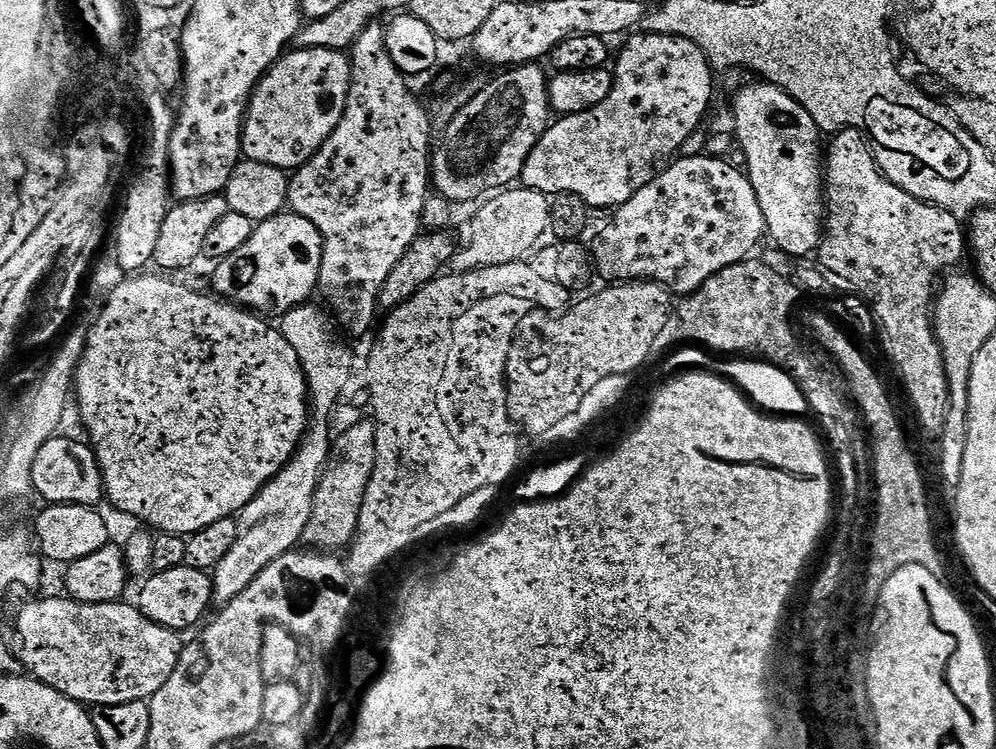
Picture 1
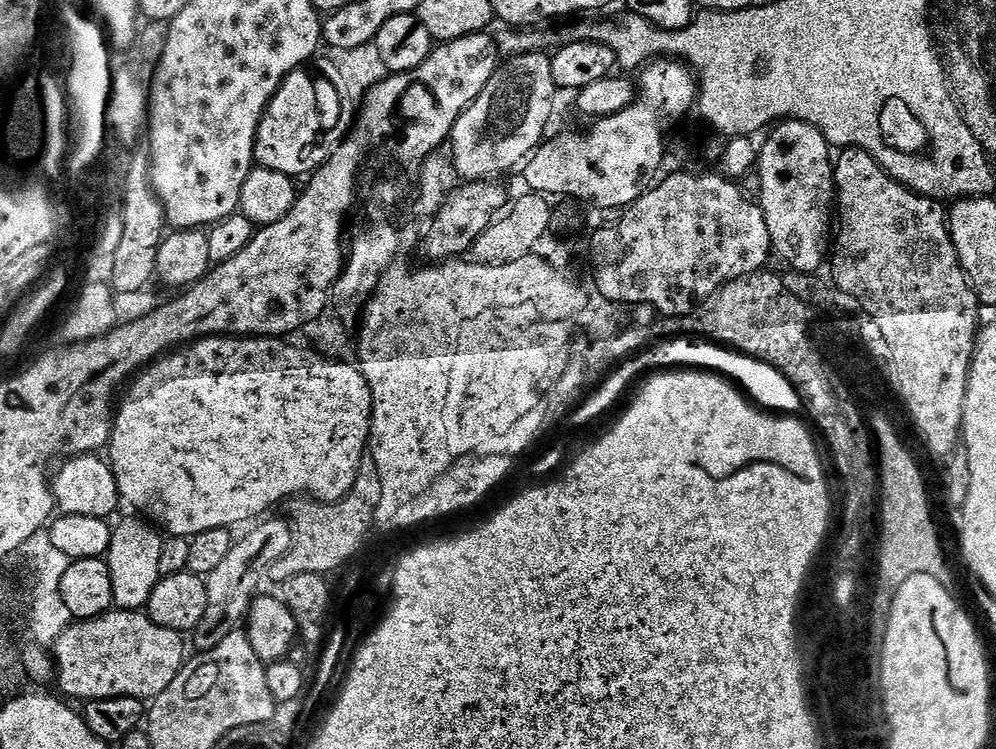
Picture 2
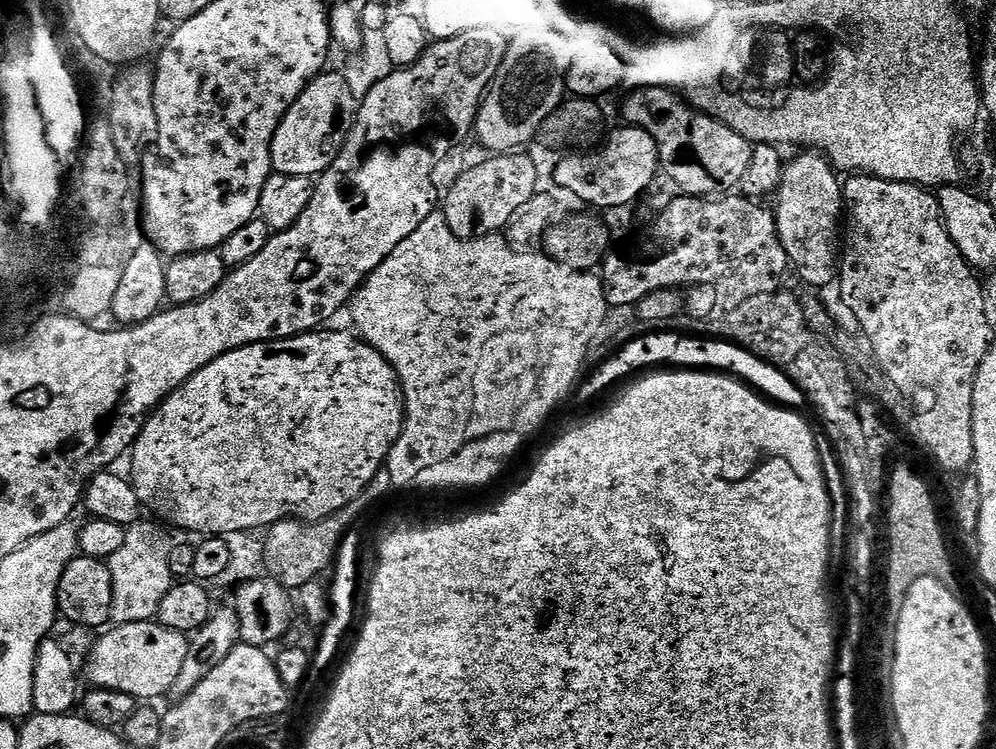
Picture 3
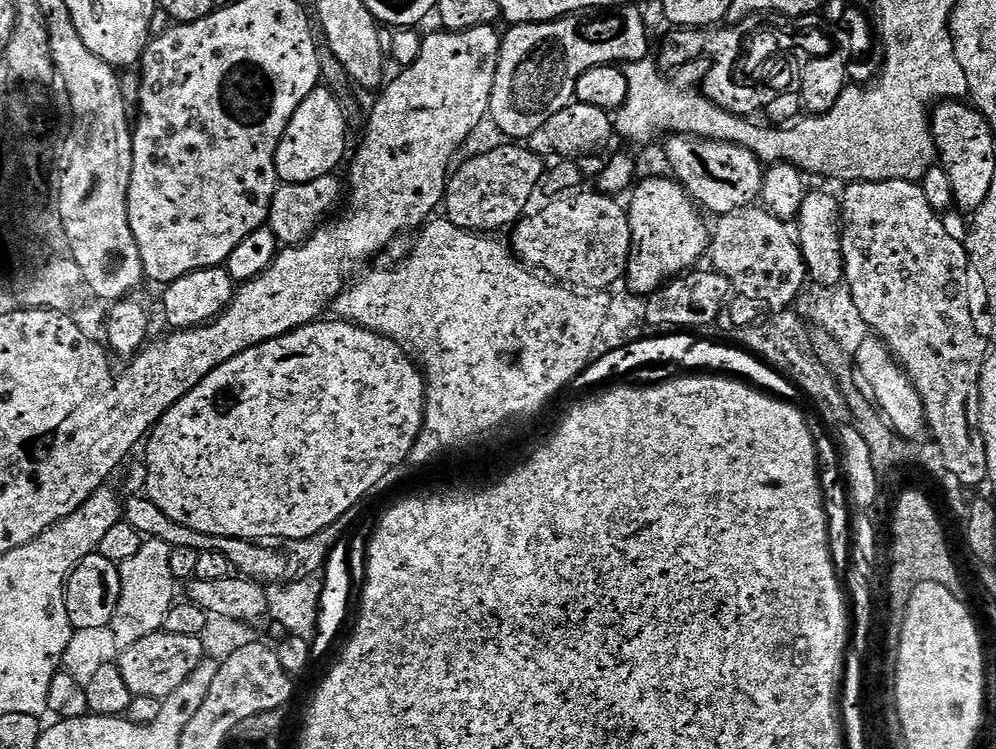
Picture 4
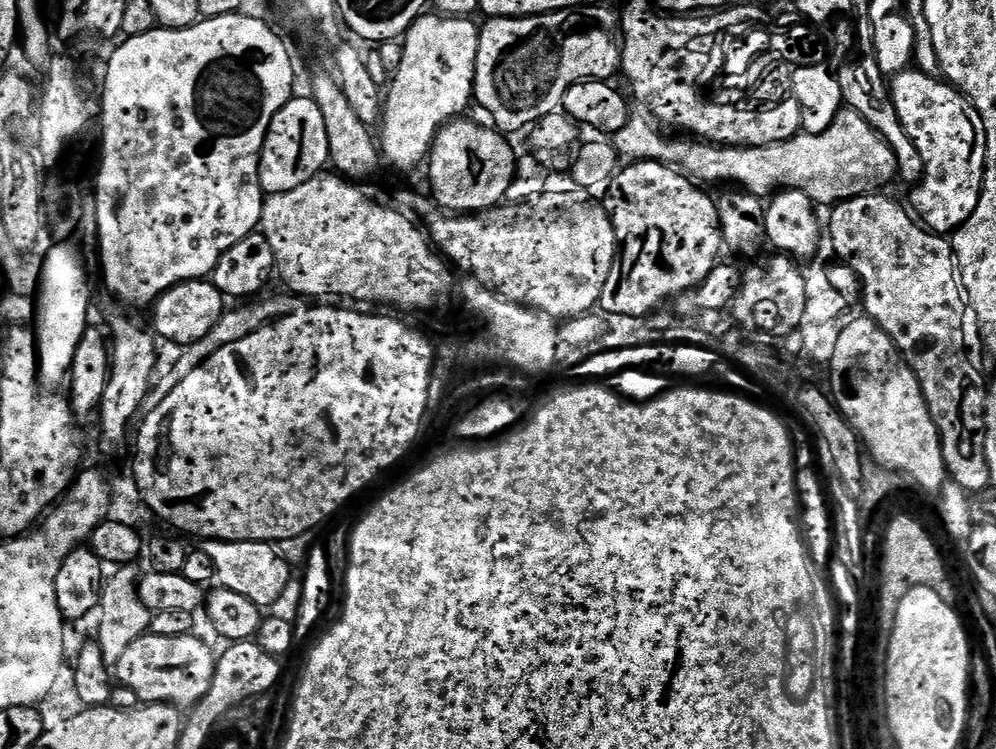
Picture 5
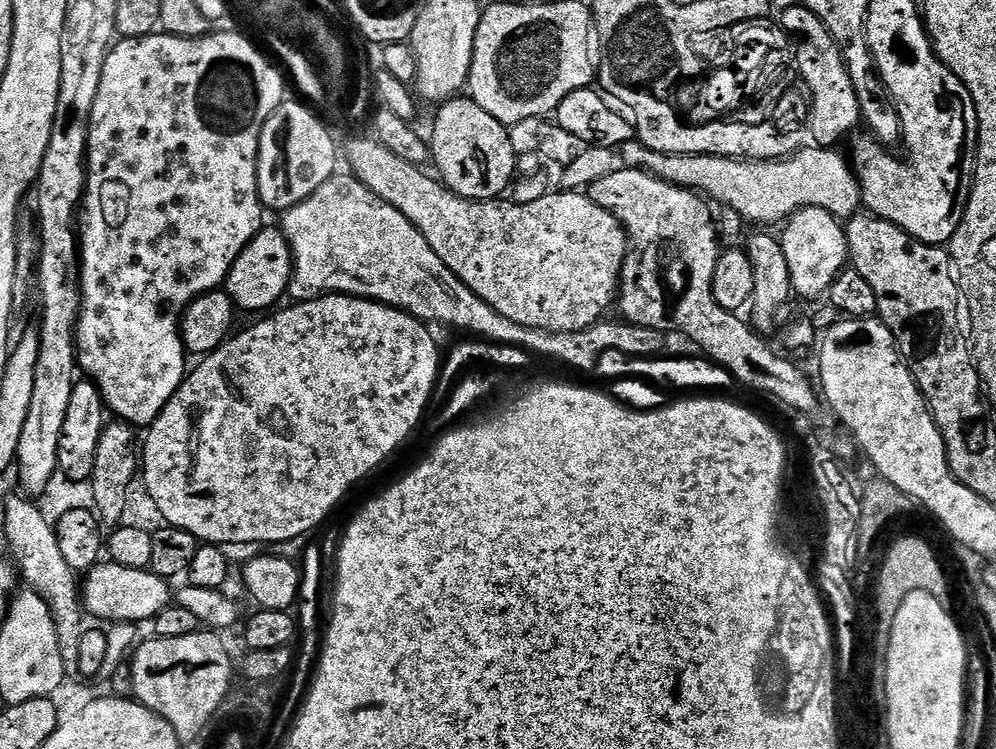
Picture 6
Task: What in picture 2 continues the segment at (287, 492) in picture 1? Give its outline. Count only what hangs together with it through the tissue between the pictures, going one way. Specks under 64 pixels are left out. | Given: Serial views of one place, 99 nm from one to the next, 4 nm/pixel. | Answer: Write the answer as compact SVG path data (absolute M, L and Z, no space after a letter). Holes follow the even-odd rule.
M285 519L270 520L254 529L246 538L241 541L239 539L220 566L207 575L208 606L203 622L194 630L192 636L199 653L215 651L224 639L243 623L252 599L260 590L258 588L263 574L265 576L277 561L289 552L291 545L291 525Z

